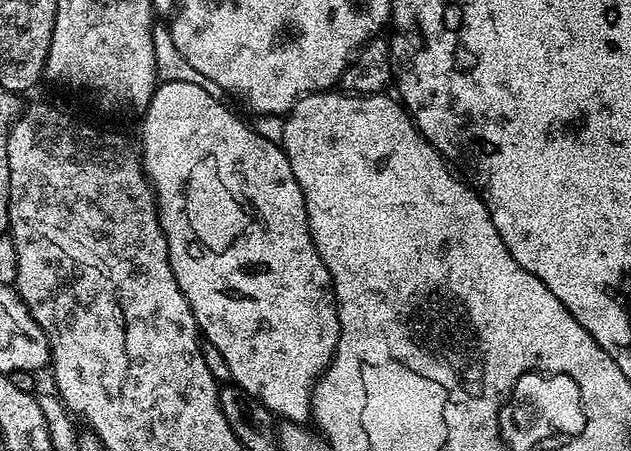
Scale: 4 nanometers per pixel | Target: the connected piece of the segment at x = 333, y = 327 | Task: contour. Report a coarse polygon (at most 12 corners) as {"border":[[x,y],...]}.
{"border":[[194,82],[138,139],[203,339],[304,424],[340,337],[283,147]]}

